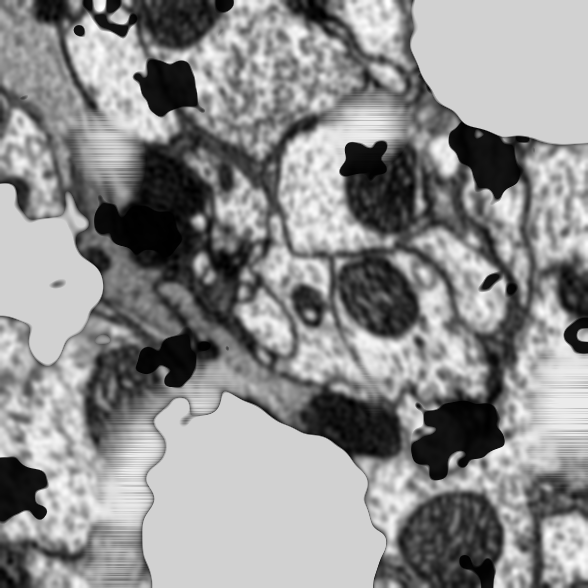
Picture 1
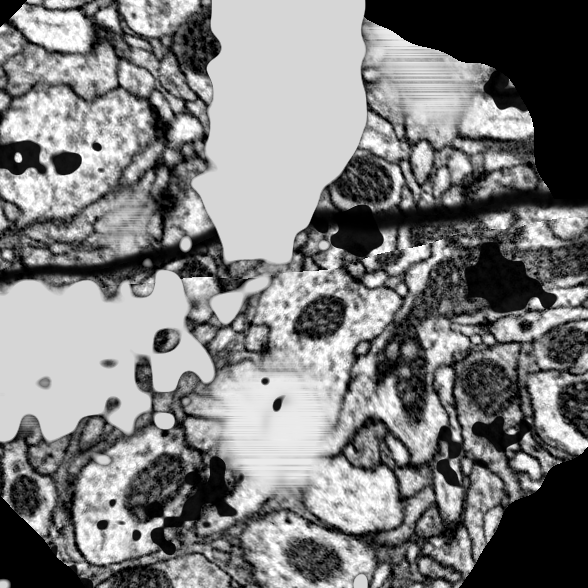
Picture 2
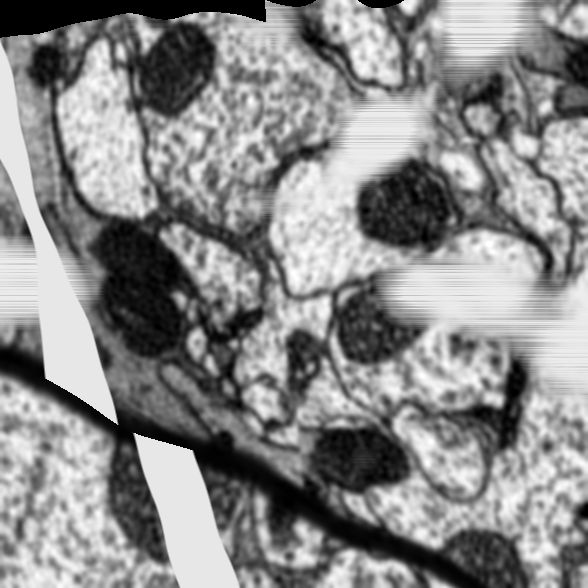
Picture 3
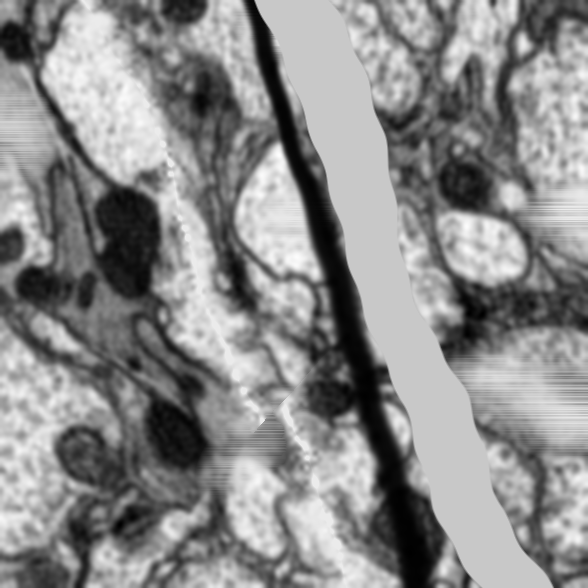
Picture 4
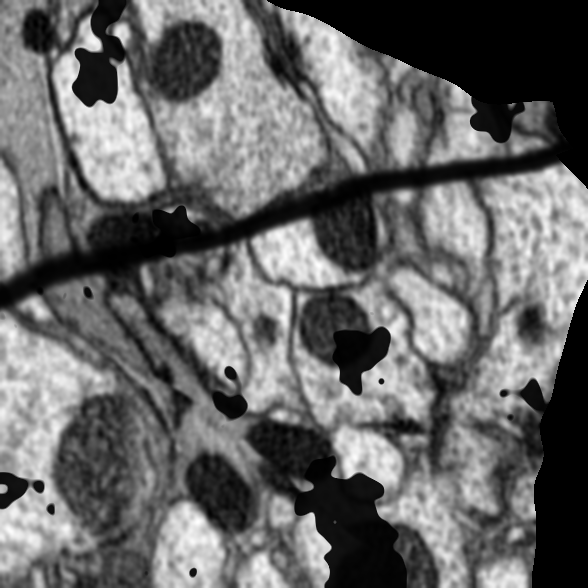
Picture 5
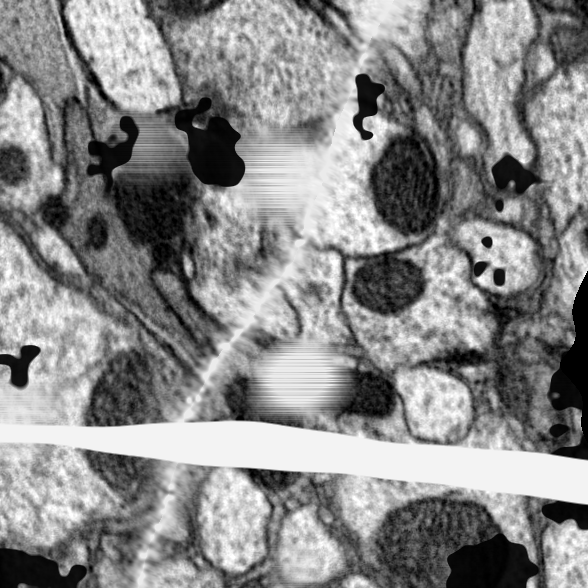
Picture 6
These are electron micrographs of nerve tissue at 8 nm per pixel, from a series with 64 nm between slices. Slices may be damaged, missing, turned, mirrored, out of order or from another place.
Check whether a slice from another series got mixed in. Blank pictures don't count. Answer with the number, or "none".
2

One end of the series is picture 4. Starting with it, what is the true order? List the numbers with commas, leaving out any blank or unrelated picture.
4, 6, 5, 1, 3

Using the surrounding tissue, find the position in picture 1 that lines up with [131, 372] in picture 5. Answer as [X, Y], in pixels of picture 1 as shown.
[149, 329]

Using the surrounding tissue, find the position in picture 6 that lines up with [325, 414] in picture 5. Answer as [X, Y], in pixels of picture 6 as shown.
[382, 357]

